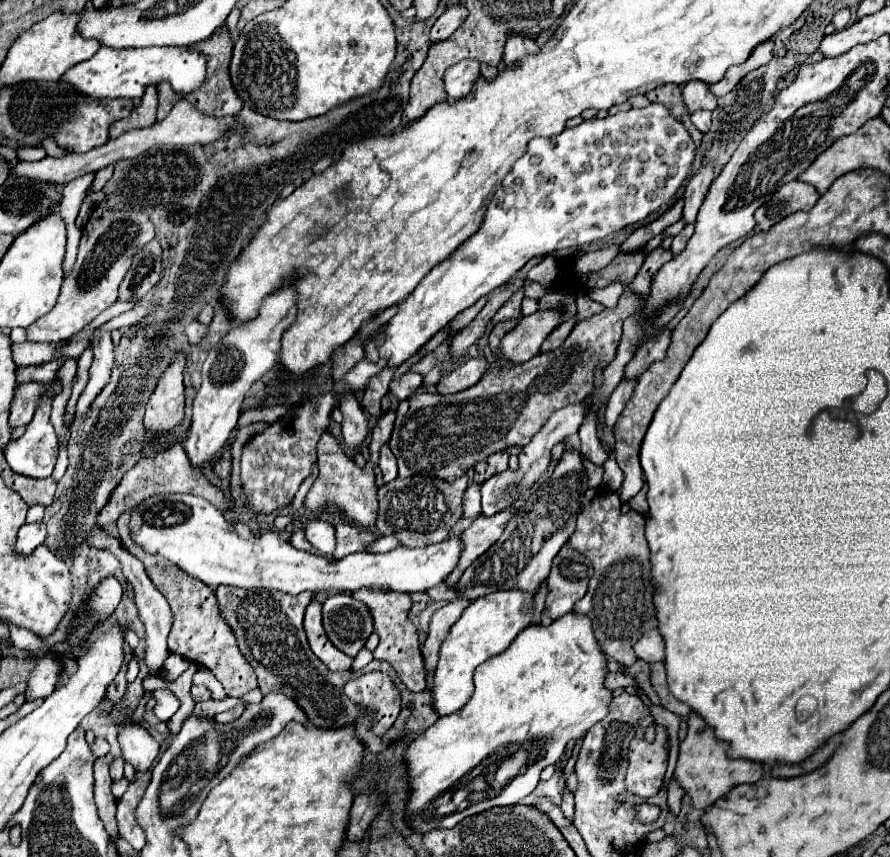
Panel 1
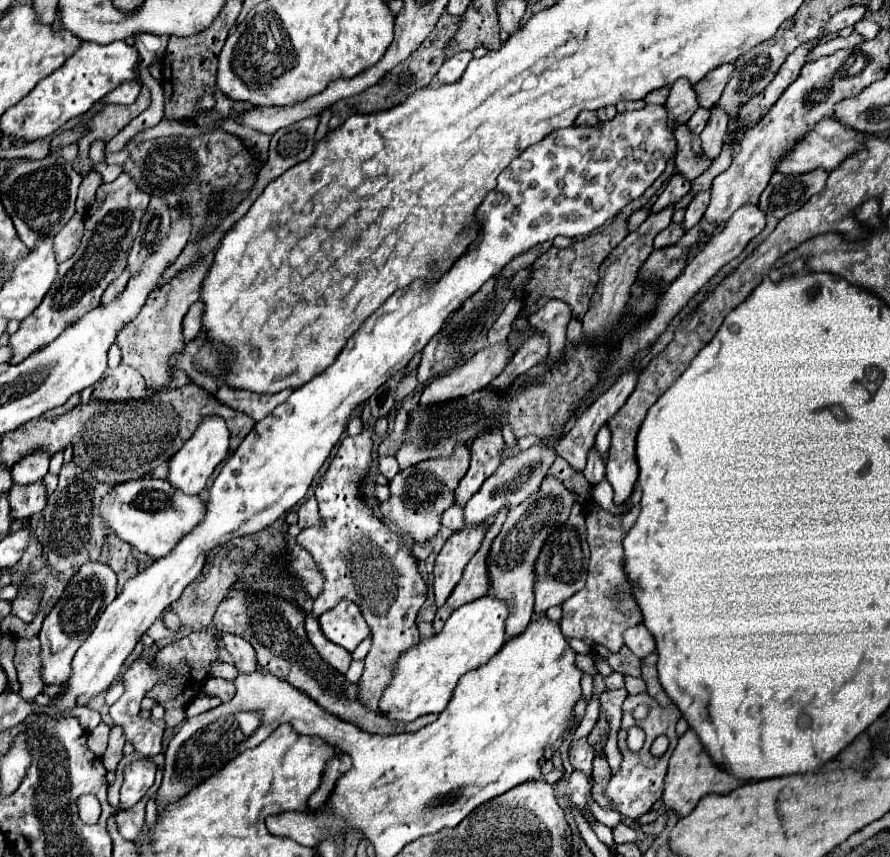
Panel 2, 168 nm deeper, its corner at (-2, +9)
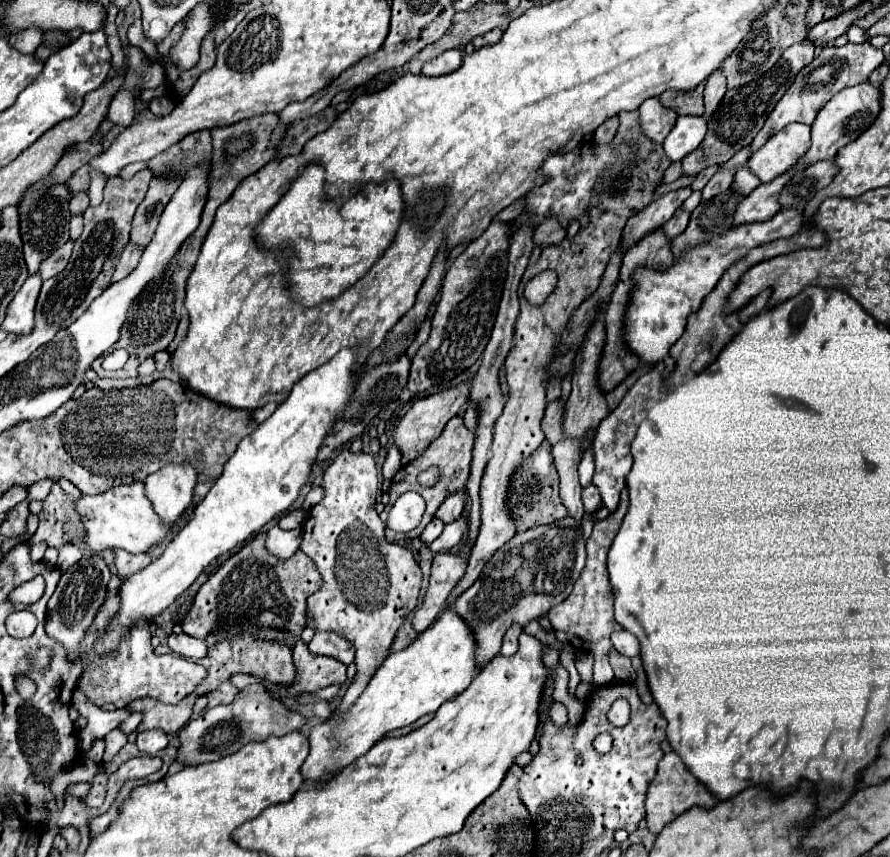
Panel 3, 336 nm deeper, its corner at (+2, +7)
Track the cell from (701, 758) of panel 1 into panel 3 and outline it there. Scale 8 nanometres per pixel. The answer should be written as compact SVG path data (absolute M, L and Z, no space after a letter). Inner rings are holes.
M670 751L658 763L658 773L648 787L648 793L646 793L646 823L648 823L648 829L652 833L660 833L670 821L674 821L678 815L688 811L690 807L712 809L716 803L718 803L718 799L714 795L706 793L706 787L702 783L698 783L694 779L694 775L690 775L690 771L686 771L682 759L674 751Z

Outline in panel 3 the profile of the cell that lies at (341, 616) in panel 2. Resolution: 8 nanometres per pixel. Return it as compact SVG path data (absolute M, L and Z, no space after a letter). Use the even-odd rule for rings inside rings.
M316 633L314 639L308 645L312 655L326 655L326 657L334 657L338 661L342 661L344 665L350 665L354 661L354 647L350 647L350 643L346 643L346 639L342 639L340 635L326 635L326 633Z

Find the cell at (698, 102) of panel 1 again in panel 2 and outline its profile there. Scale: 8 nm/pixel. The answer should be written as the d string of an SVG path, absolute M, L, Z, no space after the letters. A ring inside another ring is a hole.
M678 79L668 95L668 101L664 105L668 109L668 121L670 125L676 123L684 123L688 121L688 117L700 107L698 105L698 95L694 93L694 87L690 81L686 79Z

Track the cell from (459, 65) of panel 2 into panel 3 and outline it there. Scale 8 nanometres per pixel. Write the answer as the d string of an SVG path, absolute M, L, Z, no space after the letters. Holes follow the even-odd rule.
M450 49L442 55L438 55L436 59L430 59L428 63L422 65L422 75L428 77L438 77L438 75L446 75L450 71L456 71L462 63L462 51L458 49Z

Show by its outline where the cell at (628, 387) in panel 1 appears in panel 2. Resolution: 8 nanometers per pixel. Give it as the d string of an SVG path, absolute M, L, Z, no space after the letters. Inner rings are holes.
M604 425L604 427L598 431L594 447L598 449L598 453L600 453L602 457L606 455L606 451L608 451L608 447L610 447L610 429L608 429L608 425Z

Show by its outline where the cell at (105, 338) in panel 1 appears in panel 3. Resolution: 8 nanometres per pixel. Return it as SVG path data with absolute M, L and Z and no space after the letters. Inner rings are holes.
M128 243L126 249L122 251L122 255L120 255L120 261L118 261L118 265L116 265L116 271L114 271L112 283L124 279L126 275L130 275L130 273L136 269L136 265L138 265L142 253L144 253L144 247L134 245L134 243Z

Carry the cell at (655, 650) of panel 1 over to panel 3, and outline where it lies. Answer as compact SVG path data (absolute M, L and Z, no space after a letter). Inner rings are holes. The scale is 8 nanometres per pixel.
M614 631L610 635L610 641L614 645L614 649L620 653L620 655L626 655L626 657L636 657L640 655L640 645L638 645L638 639L634 635L630 635L628 631Z

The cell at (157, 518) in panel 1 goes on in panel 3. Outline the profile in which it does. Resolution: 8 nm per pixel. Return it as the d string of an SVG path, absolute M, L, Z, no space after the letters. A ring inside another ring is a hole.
M142 483L114 487L100 495L82 495L76 505L80 521L84 525L84 543L94 553L102 553L106 549L124 549L130 553L142 553L156 545L160 545L166 533L172 529L170 525L162 525L154 509L150 507Z

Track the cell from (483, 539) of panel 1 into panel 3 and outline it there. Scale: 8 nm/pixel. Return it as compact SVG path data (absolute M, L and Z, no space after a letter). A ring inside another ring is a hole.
M440 553L432 561L432 575L430 575L430 585L424 595L422 607L414 613L412 619L412 629L416 633L426 631L436 617L448 607L448 597L452 589L458 585L458 581L464 577L466 563L462 557L452 555L452 553Z

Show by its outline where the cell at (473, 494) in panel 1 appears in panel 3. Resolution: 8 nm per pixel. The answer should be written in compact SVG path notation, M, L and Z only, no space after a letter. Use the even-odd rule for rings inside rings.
M432 519L432 521L426 525L426 529L422 531L420 541L424 541L426 545L432 543L432 541L442 533L442 529L444 529L444 523L438 523L438 519Z

